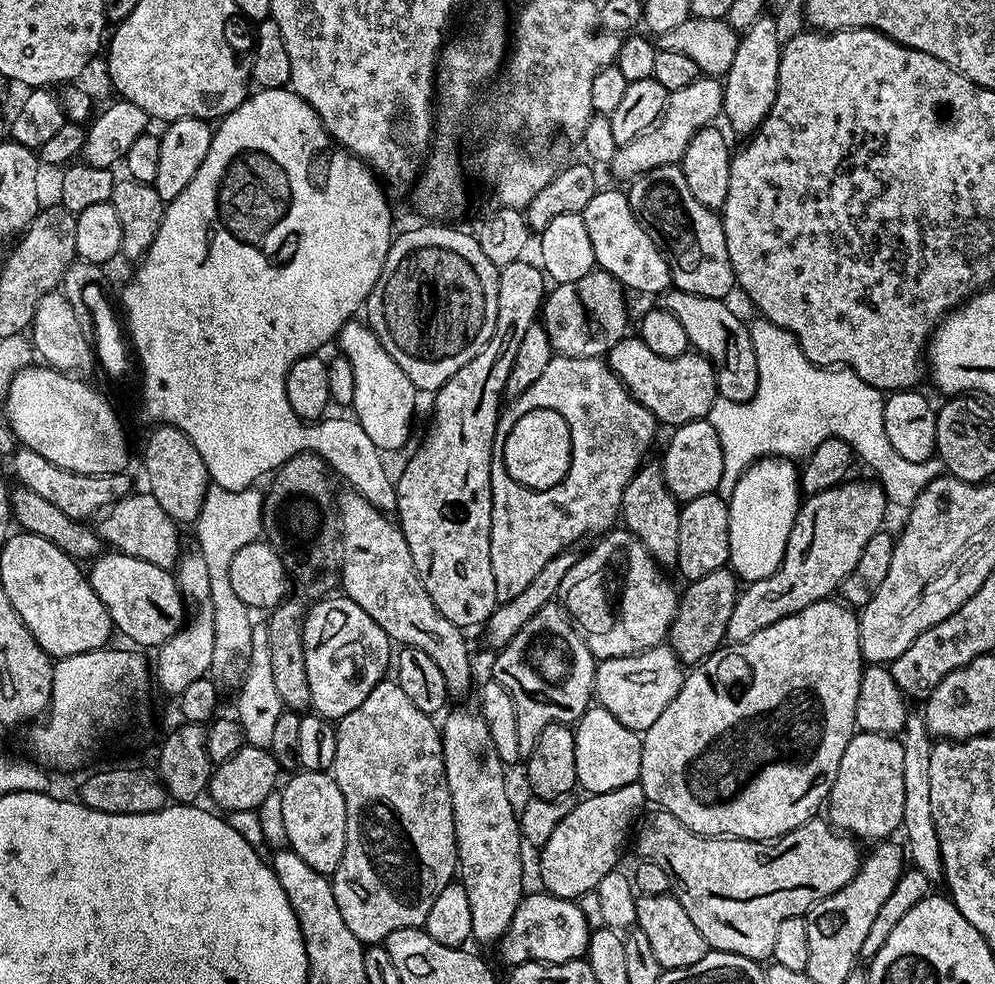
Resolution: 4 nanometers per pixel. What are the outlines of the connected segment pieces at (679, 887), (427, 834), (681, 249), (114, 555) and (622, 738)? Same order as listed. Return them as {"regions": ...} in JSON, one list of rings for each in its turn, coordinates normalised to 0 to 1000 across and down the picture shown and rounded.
{"regions":[[[[655,823],[649,829],[642,834],[637,846],[641,864],[639,866],[646,873],[669,884],[675,897],[674,905],[681,913],[681,917],[685,917],[689,929],[693,929],[693,937],[702,941],[702,949],[710,953],[713,964],[746,970],[761,978],[771,977],[775,973],[778,952],[782,950],[785,937],[790,937],[790,933],[808,931],[823,915],[846,904],[846,900],[850,900],[850,896],[858,892],[866,873],[865,859],[857,851],[837,841],[828,831],[811,833],[789,850],[769,856],[704,850],[694,846],[685,835],[681,835],[677,827],[666,823]]],[[[387,689],[381,691],[368,705],[364,717],[352,722],[337,737],[338,749],[340,750],[340,762],[336,762],[336,792],[340,803],[344,803],[344,811],[348,811],[348,860],[344,864],[344,876],[340,876],[340,884],[334,887],[332,893],[336,904],[336,917],[340,917],[340,925],[344,925],[344,937],[352,941],[352,949],[360,953],[367,961],[381,960],[396,945],[405,943],[421,943],[428,937],[428,929],[432,929],[432,921],[436,921],[436,913],[448,904],[450,898],[455,897],[460,886],[460,875],[458,873],[458,845],[456,843],[456,827],[452,815],[452,803],[448,795],[448,783],[446,782],[446,767],[444,766],[444,754],[442,753],[443,741],[440,739],[431,725],[420,722],[408,701],[399,695],[397,690]]],[[[682,167],[661,169],[652,175],[646,175],[640,183],[634,184],[629,191],[633,213],[637,213],[639,224],[647,231],[649,238],[659,247],[659,252],[669,262],[675,279],[675,289],[684,297],[698,301],[709,301],[719,305],[728,305],[741,292],[740,280],[736,277],[734,258],[730,254],[728,225],[717,212],[706,209],[693,189],[689,186],[689,177],[685,177]]],[[[109,559],[91,570],[86,584],[94,604],[98,606],[103,616],[107,616],[113,629],[114,639],[120,645],[122,642],[127,649],[142,654],[142,657],[137,655],[142,660],[156,661],[160,659],[181,639],[182,634],[186,633],[187,611],[181,604],[181,597],[177,595],[176,584],[170,578],[160,577],[151,571],[143,571],[143,567],[131,567],[122,561]]],[[[592,717],[577,737],[577,783],[579,796],[594,808],[609,807],[642,794],[645,778],[644,745],[633,742],[613,722]]]]}

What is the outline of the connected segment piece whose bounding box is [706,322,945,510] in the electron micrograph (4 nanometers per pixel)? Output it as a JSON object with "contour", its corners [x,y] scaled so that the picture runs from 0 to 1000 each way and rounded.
{"contour":[[[763,328],[752,329],[762,364],[762,396],[758,404],[750,409],[721,404],[710,424],[722,441],[722,449],[726,449],[726,490],[722,490],[720,500],[727,508],[735,506],[742,486],[759,467],[786,463],[800,470],[831,447],[853,451],[857,460],[880,479],[879,487],[886,493],[893,513],[902,512],[906,518],[916,516],[935,490],[950,483],[944,465],[915,470],[894,453],[888,428],[890,402],[883,394],[866,388],[855,374],[815,370],[794,335],[781,329]]]}

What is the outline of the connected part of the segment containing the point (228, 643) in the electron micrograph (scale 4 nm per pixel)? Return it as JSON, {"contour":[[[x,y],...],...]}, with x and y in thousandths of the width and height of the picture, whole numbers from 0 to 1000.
{"contour":[[[210,495],[203,510],[203,518],[195,529],[197,553],[201,566],[207,571],[207,583],[211,583],[211,612],[215,620],[215,669],[213,670],[212,690],[218,696],[238,696],[251,677],[252,638],[254,623],[235,604],[231,597],[231,570],[243,555],[262,548],[265,541],[265,509],[262,501],[253,496],[242,500]]]}

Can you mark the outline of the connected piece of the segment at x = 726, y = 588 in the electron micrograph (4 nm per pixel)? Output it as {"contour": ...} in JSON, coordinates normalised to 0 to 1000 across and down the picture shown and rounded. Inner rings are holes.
{"contour":[[[729,575],[694,590],[690,595],[691,599],[682,603],[679,623],[669,650],[684,675],[688,677],[704,675],[729,653],[734,624],[738,624],[742,605],[740,593],[742,595],[740,582],[735,576]]]}

